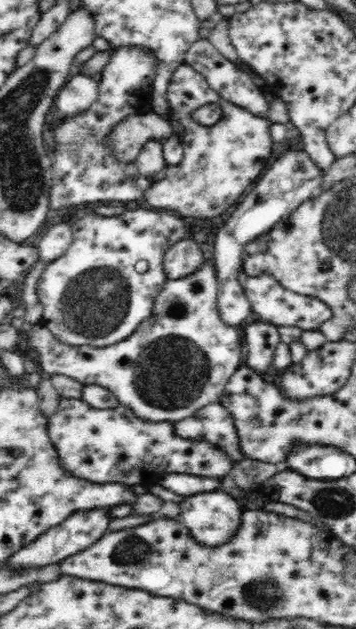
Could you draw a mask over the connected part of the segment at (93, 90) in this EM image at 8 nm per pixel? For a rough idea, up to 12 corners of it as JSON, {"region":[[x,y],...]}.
{"region":[[74,72],[57,92],[57,119],[85,112],[98,97],[98,82]]}

